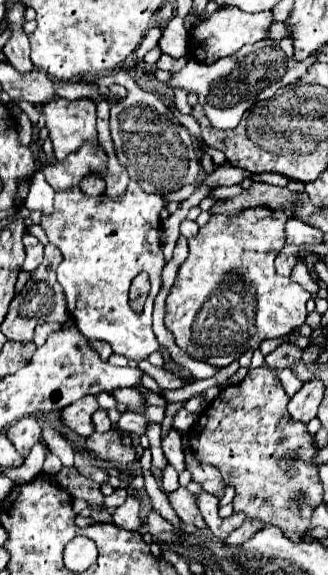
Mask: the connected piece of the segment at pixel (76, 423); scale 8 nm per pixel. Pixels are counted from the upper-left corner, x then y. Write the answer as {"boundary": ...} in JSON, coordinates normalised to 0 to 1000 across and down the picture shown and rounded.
{"boundary":[[[262,689],[262,692],[244,692],[238,699],[201,706],[183,717],[183,730],[195,734],[195,741],[226,748],[238,758],[274,758],[287,751],[274,720],[287,720],[293,713],[299,713],[293,689]]]}

